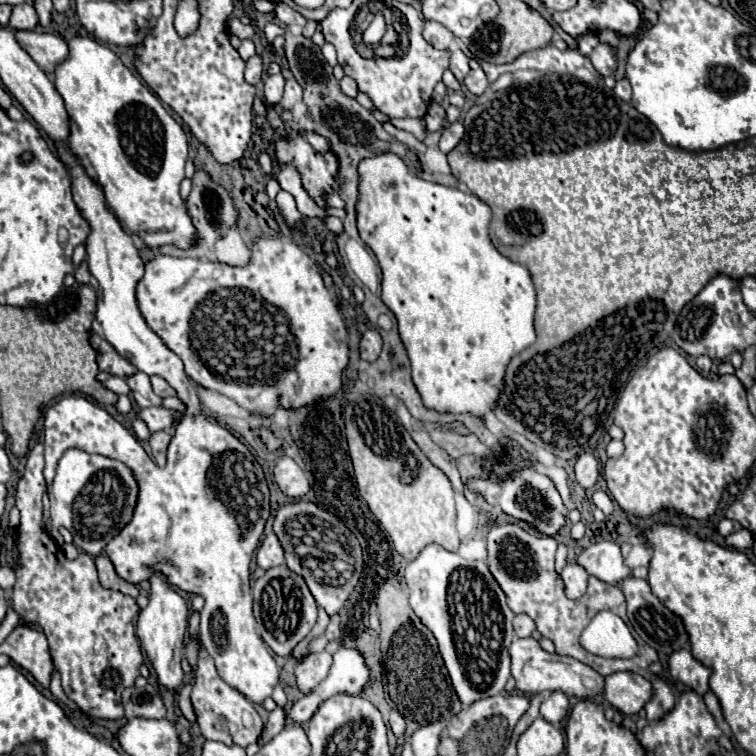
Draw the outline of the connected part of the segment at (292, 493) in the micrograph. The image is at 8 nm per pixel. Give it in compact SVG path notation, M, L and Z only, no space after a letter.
M282 456L274 466L274 478L280 490L290 498L302 498L310 490L304 470L288 456Z

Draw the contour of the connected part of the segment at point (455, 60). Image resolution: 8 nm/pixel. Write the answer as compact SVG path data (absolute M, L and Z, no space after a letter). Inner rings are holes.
M454 48L452 50L452 56L450 56L450 70L454 72L454 76L462 82L466 78L466 74L470 72L470 66L468 66L468 58L466 54L460 50L460 48Z

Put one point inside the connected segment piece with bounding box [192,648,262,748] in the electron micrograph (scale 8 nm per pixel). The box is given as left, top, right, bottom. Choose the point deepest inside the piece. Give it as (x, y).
(223, 714)

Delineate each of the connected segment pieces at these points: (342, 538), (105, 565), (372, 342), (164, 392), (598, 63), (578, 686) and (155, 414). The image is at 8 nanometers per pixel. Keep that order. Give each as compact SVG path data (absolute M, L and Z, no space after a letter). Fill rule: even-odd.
M306 500L282 504L274 516L272 530L284 548L286 566L304 578L316 604L324 608L328 616L338 614L364 568L362 548L352 530L328 510Z
M104 554L96 556L96 570L98 570L100 584L102 584L104 588L118 590L118 592L128 594L128 596L132 596L132 598L138 596L138 588L136 588L134 584L122 580L122 578L116 574L116 570L114 570L114 566L112 566L112 562L110 562L108 556L104 556Z
M366 330L360 338L360 358L366 362L374 362L380 356L382 338L376 330Z
M150 376L150 382L152 382L152 390L154 390L160 398L166 398L166 396L174 396L174 394L176 394L176 392L172 392L170 384L168 384L164 378L160 378L160 376Z
M598 44L590 54L590 62L602 76L612 76L616 72L616 56L608 44Z
M516 638L510 646L510 658L512 658L512 676L516 678L516 688L524 694L538 694L538 692L554 692L560 690L566 696L576 696L580 700L584 698L596 698L604 692L604 676L598 674L594 668L582 664L580 660L548 654L540 648L540 644L534 638Z
M152 406L152 408L142 408L136 412L136 416L146 422L150 432L158 432L158 430L170 430L170 426L174 424L174 412L166 410L162 406Z

